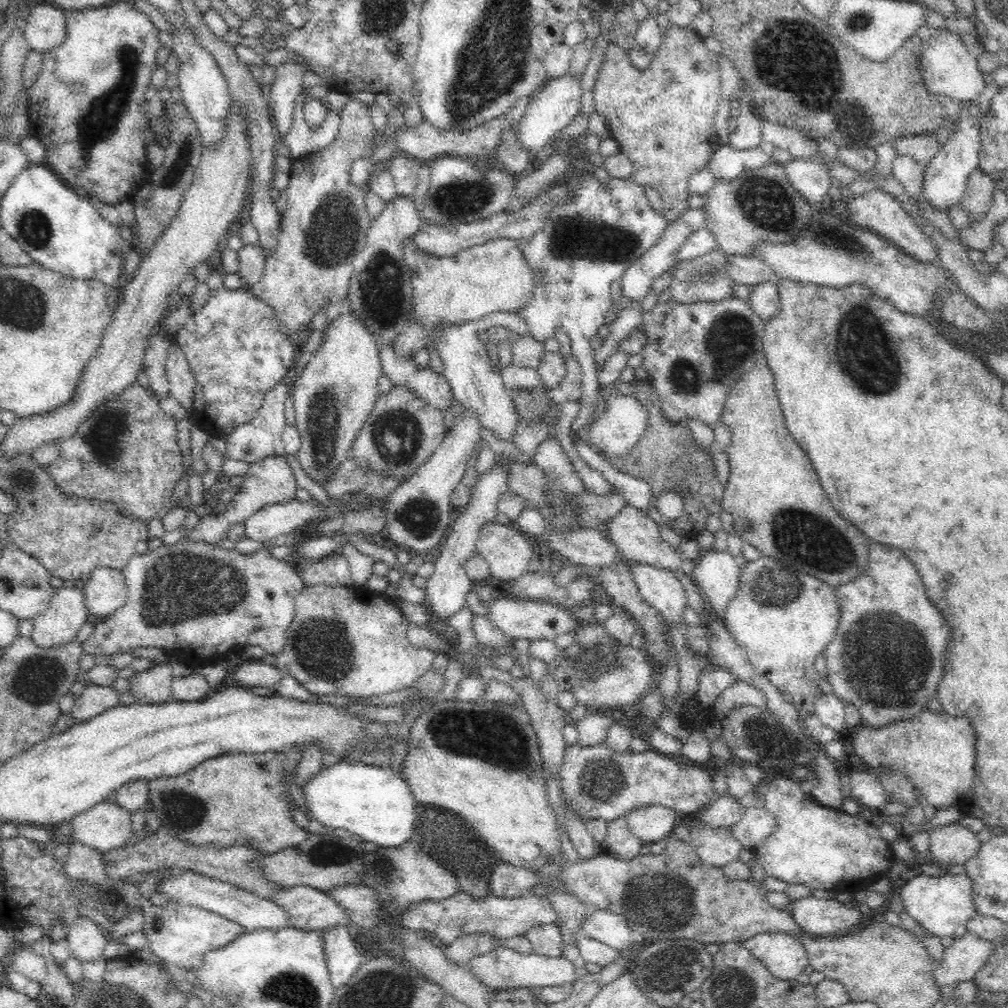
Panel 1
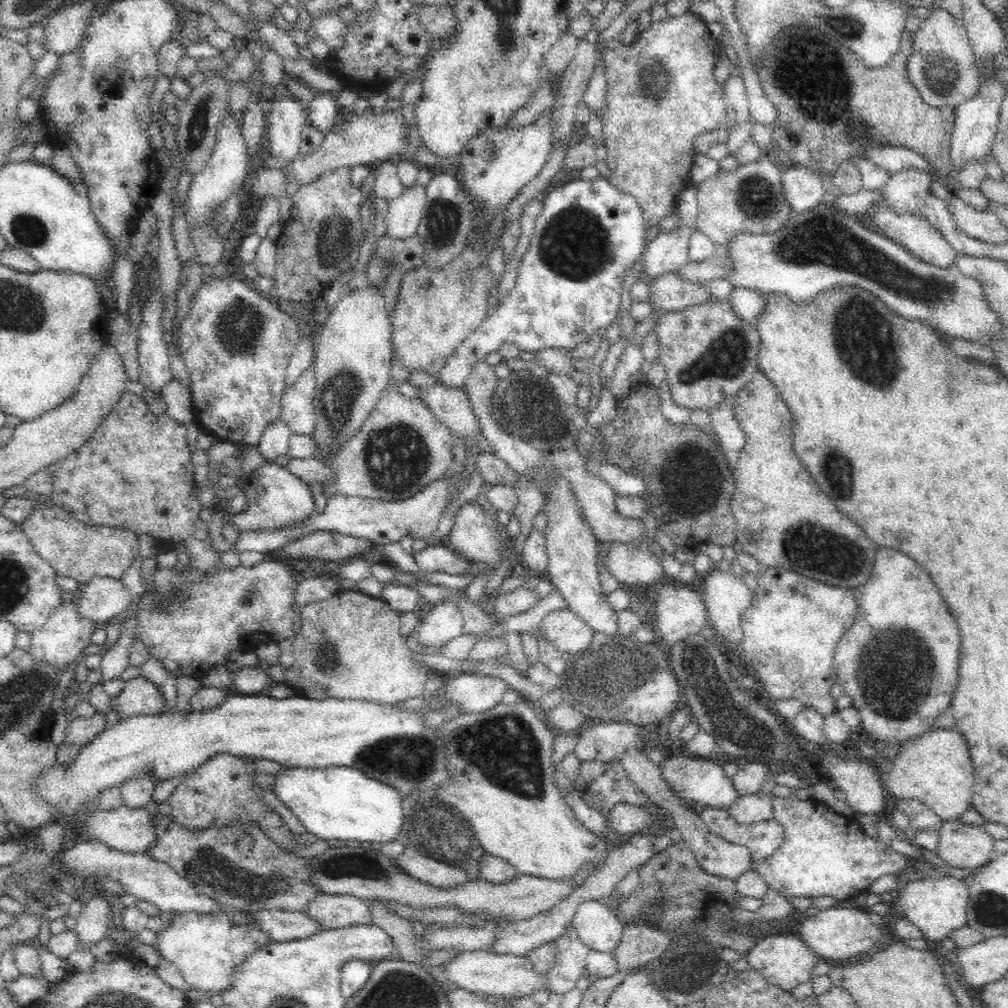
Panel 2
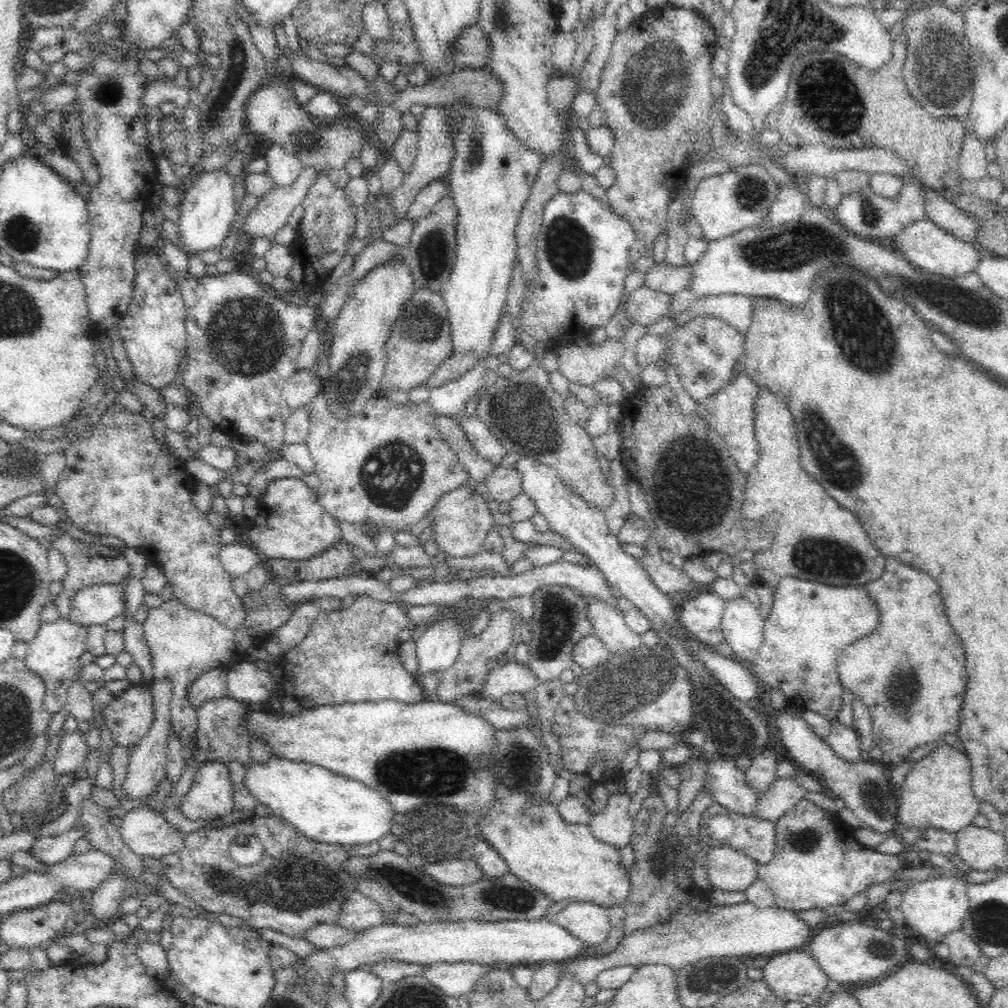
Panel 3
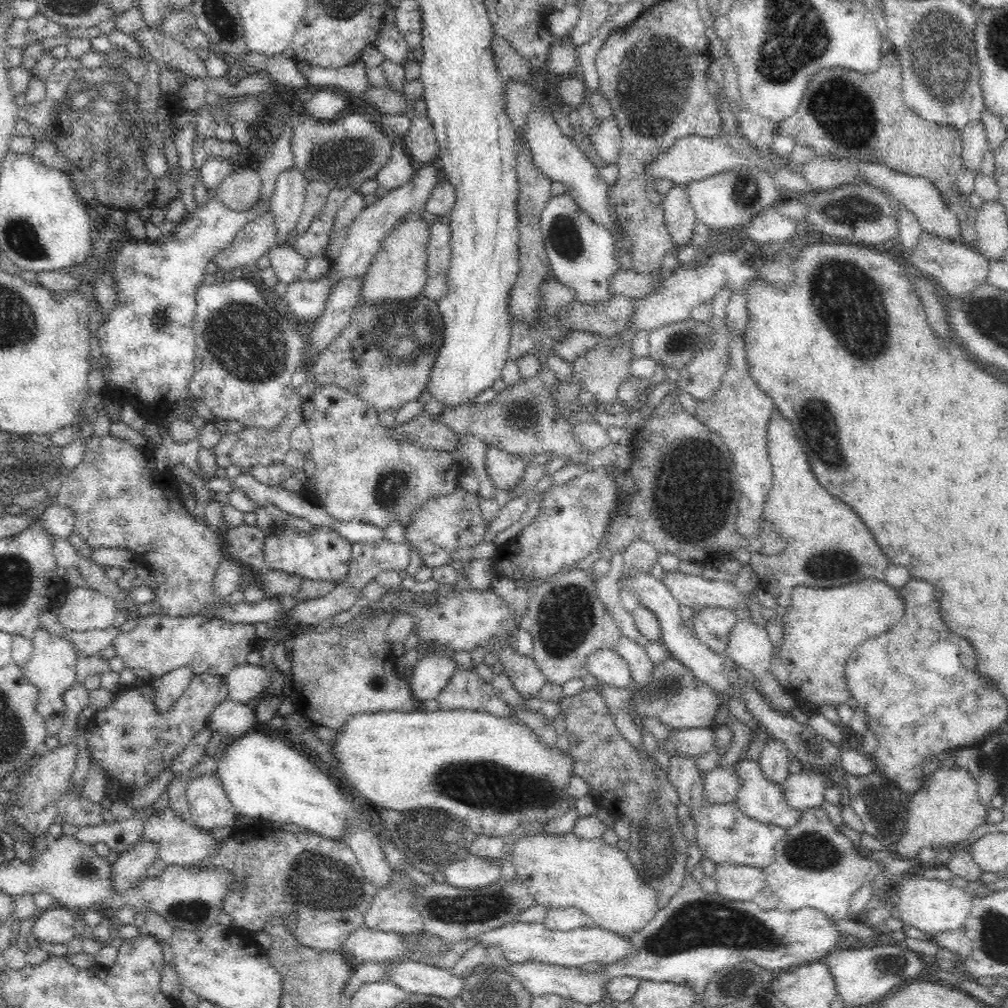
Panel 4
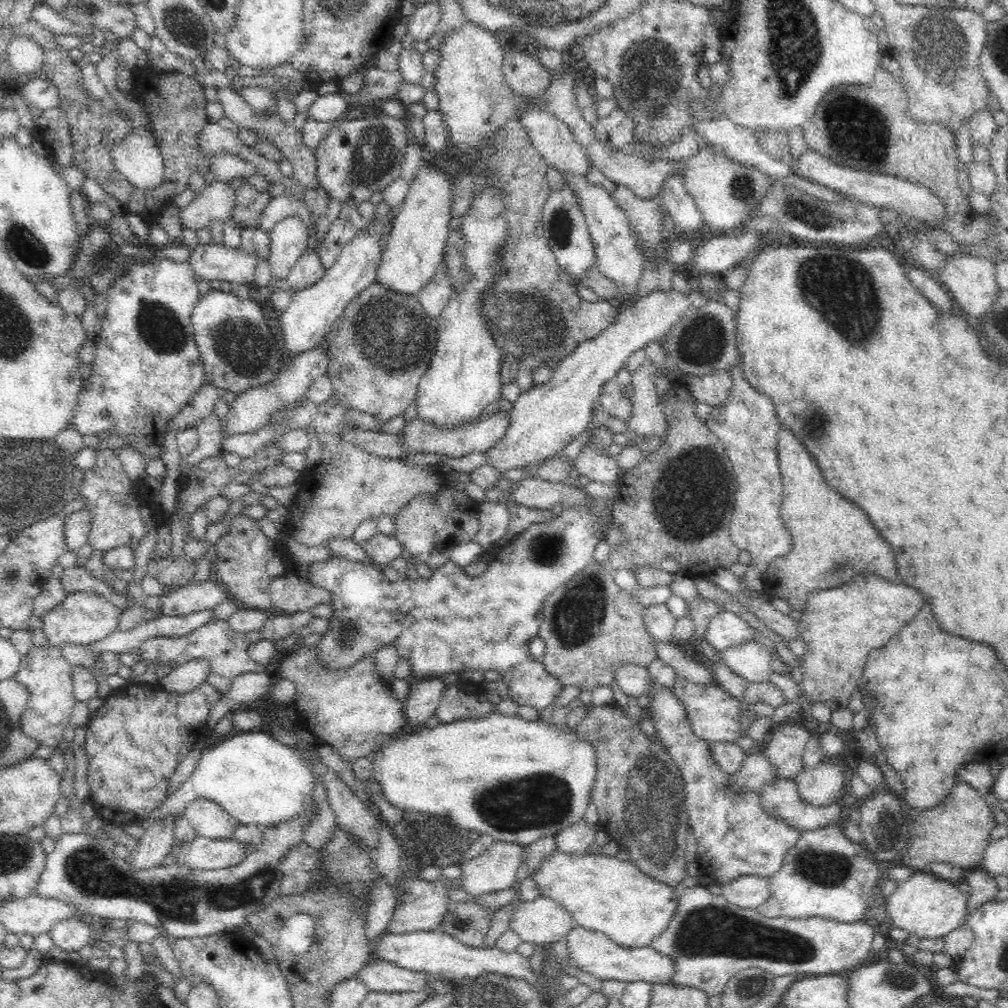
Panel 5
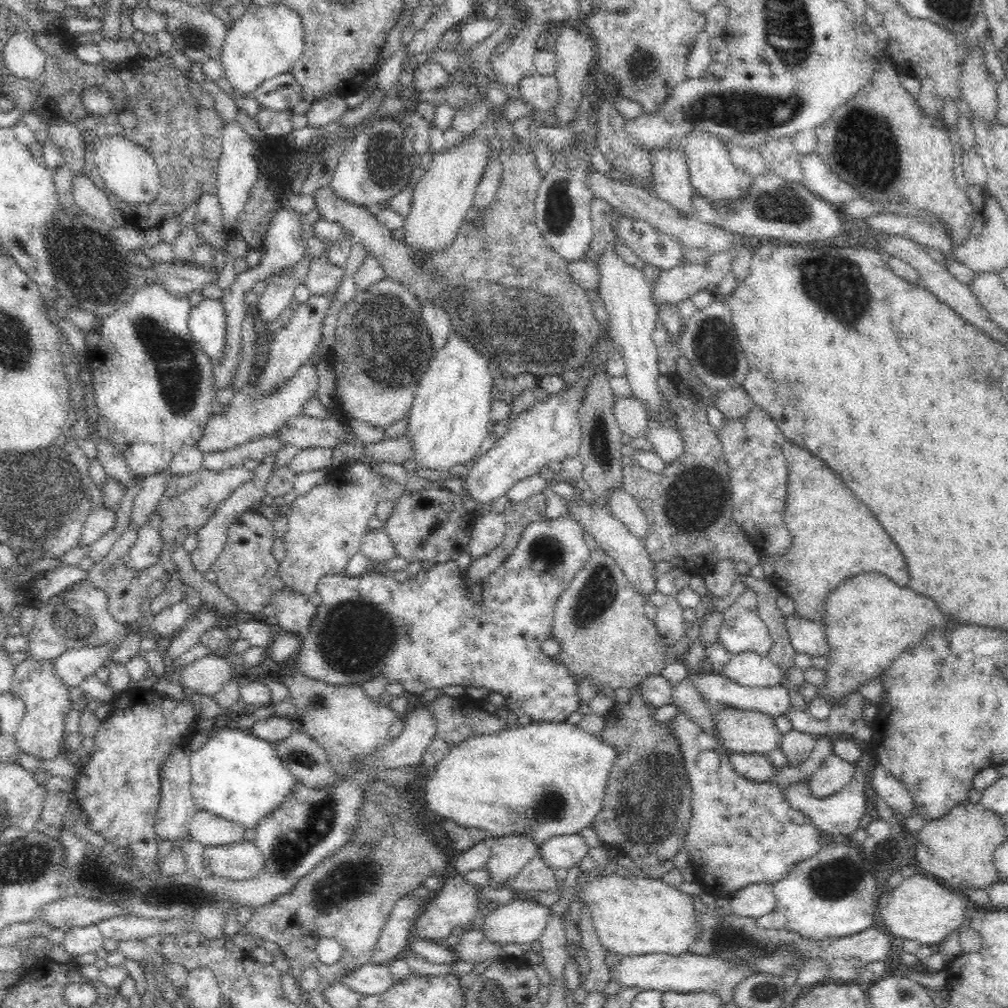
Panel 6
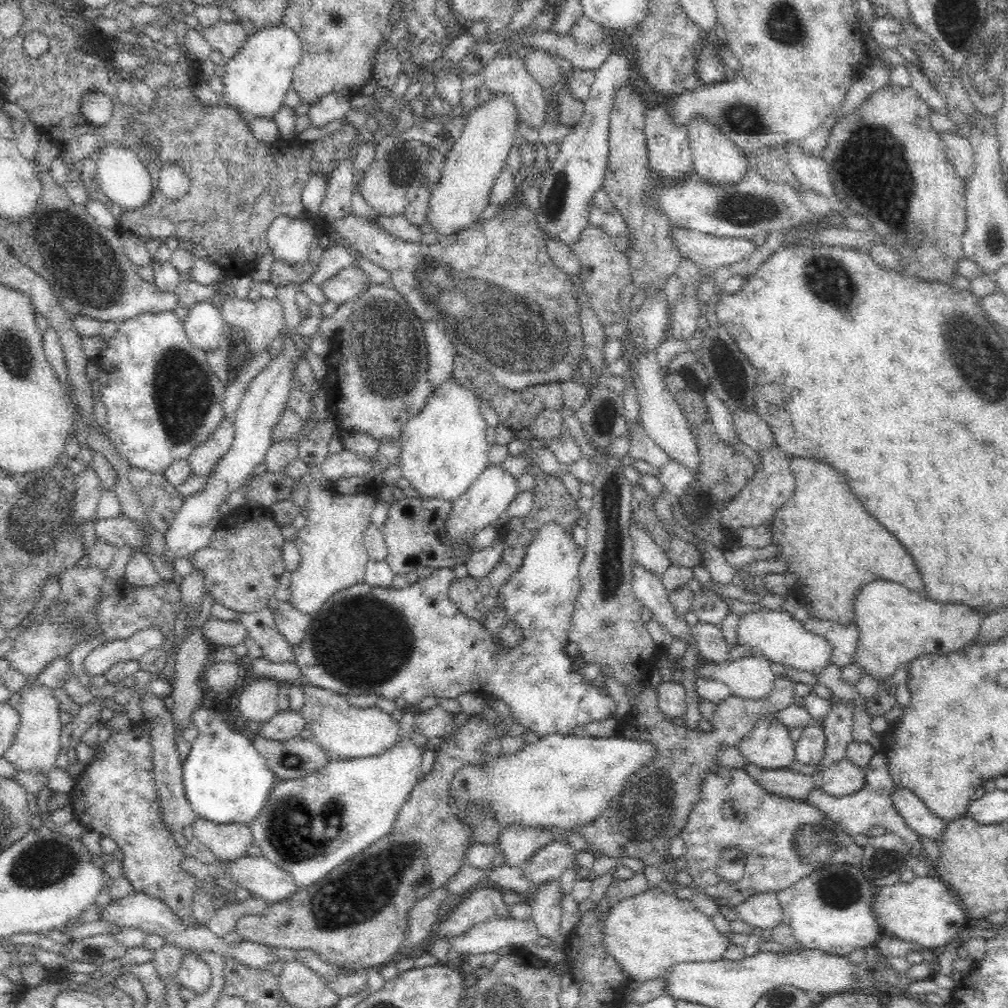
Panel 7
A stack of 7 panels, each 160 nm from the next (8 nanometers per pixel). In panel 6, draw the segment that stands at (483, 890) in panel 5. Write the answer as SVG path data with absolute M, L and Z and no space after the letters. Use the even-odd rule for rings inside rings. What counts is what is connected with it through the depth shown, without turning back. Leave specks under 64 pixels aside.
M529 834L496 837L485 868L490 872L493 882L503 886L502 882L516 876L534 858L538 850L539 845Z

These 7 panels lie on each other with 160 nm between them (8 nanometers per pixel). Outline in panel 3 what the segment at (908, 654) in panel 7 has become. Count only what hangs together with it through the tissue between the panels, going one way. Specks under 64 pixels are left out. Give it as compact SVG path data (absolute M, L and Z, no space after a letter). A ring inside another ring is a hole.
M782 578L778 584L778 592L774 594L774 606L764 621L764 638L758 658L751 669L762 687L767 691L776 689L783 693L785 700L798 711L811 710L828 717L837 718L840 706L843 705L842 686L838 660L846 648L854 641L868 636L878 628L881 612L874 600L862 587L830 587L829 585L807 582L798 578Z

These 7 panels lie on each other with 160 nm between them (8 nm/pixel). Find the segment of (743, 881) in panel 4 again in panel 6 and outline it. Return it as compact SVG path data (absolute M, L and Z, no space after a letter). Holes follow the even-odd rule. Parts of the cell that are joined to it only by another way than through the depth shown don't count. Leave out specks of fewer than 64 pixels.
M762 883L746 887L729 897L731 912L740 918L756 920L777 908L777 900L771 885Z

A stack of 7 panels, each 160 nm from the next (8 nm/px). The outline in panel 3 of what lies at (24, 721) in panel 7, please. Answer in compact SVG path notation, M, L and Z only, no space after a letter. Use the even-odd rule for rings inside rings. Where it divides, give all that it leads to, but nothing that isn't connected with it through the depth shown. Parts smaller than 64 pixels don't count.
M59 617L55 622L42 623L34 640L29 642L29 652L25 659L26 667L44 683L43 703L50 718L66 710L67 692L78 674L78 662L87 650L88 627L74 624L67 617Z

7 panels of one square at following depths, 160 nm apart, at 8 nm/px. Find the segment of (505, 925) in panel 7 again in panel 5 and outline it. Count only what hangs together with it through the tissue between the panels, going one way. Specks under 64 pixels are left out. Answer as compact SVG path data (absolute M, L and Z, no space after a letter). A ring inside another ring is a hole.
M542 896L532 902L516 903L508 929L518 934L521 942L544 945L557 941L573 925L572 915L560 903Z

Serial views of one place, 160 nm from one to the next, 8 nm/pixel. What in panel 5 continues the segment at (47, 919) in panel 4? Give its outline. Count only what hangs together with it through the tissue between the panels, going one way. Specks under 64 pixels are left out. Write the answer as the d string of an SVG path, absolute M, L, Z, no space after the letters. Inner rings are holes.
M70 919L56 923L49 935L55 946L67 952L79 952L94 942L94 930L89 921Z

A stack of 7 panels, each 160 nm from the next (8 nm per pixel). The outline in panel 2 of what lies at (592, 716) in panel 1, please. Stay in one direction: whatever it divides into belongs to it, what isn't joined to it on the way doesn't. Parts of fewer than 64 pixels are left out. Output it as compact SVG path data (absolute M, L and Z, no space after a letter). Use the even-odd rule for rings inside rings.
M597 721L577 740L574 754L582 763L613 763L630 749L644 750L641 727L634 723Z

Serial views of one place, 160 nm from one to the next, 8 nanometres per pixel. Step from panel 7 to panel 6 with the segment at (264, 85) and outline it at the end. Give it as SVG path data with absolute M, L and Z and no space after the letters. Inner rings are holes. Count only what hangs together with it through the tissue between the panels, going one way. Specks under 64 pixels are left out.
M283 2L265 7L254 3L249 5L240 19L231 23L219 60L231 89L244 98L254 98L256 90L268 80L289 73L303 54L303 40L302 23L294 9L286 7Z

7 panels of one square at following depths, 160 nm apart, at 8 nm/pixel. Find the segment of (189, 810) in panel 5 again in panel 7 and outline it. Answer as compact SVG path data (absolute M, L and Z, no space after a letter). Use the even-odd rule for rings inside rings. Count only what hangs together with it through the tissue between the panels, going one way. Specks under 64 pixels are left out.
M197 818L191 827L193 836L222 862L229 863L246 855L253 843L251 828L246 824L214 824Z

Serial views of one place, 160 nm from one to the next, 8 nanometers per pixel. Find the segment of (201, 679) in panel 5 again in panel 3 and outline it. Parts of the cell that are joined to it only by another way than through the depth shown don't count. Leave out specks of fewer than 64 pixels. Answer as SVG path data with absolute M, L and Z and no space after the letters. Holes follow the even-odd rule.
M172 679L154 680L149 686L152 695L153 720L145 737L131 752L127 775L122 786L124 792L126 792L126 798L133 799L135 802L139 799L144 800L145 796L154 792L164 779L169 736L171 735Z

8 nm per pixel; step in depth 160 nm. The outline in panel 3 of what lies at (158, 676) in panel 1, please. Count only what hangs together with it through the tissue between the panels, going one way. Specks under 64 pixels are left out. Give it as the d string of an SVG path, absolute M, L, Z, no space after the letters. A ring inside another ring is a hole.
M134 684L116 695L104 709L103 718L114 747L122 746L128 749L131 756L153 720L149 684Z

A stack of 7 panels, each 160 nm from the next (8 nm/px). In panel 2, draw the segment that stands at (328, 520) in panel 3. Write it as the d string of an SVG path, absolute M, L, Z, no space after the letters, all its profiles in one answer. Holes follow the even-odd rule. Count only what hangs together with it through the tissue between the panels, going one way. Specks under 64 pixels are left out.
M279 461L270 462L255 470L248 478L245 489L248 508L241 514L233 514L230 518L227 515L228 523L236 526L241 532L287 532L293 534L289 537L289 543L296 542L304 536L304 530L308 528L308 522L316 516L316 503L309 485L302 482L297 476L294 476L286 470Z

